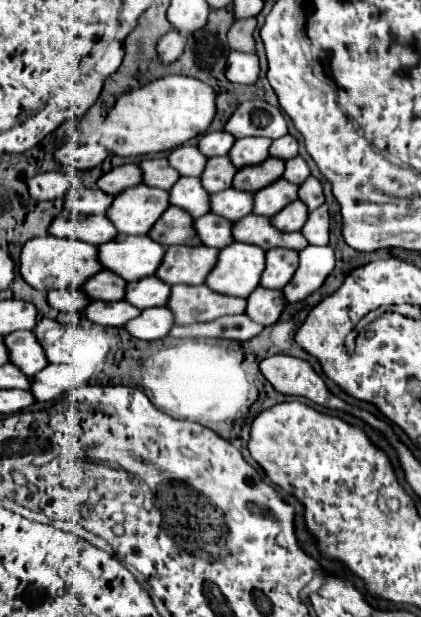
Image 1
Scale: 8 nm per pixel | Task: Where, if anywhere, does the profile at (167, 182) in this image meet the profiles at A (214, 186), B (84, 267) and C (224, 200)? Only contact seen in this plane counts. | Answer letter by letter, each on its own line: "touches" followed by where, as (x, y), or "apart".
A: apart
B: apart
C: apart

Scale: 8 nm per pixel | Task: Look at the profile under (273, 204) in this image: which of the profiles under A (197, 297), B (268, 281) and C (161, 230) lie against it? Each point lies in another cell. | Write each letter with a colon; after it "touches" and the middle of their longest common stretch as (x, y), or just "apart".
A: apart
B: apart
C: apart

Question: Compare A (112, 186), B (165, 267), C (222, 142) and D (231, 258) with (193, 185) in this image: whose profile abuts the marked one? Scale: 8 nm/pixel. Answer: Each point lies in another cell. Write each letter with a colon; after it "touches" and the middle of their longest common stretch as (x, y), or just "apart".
A: apart
B: apart
C: apart
D: apart

